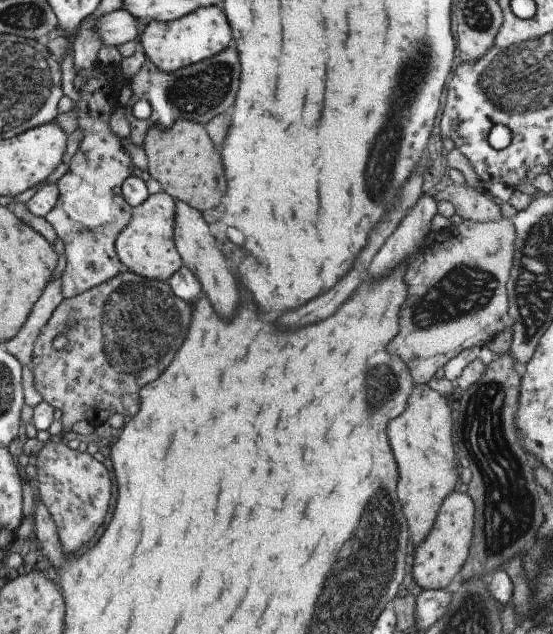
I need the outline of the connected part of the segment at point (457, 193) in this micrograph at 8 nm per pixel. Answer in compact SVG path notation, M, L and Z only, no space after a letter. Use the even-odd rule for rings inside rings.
M454 184L433 195L436 201L448 200L465 221L496 223L503 219L500 206L482 189Z

